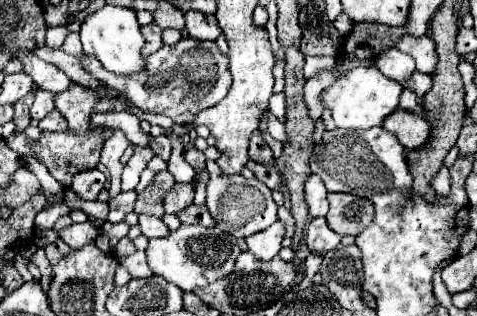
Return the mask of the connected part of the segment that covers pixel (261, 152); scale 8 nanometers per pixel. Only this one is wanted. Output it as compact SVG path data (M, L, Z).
M254 132L254 134L250 136L250 144L248 144L248 156L250 156L250 160L260 162L260 164L270 164L270 162L274 160L270 146L268 146L268 144L262 140L260 132Z

